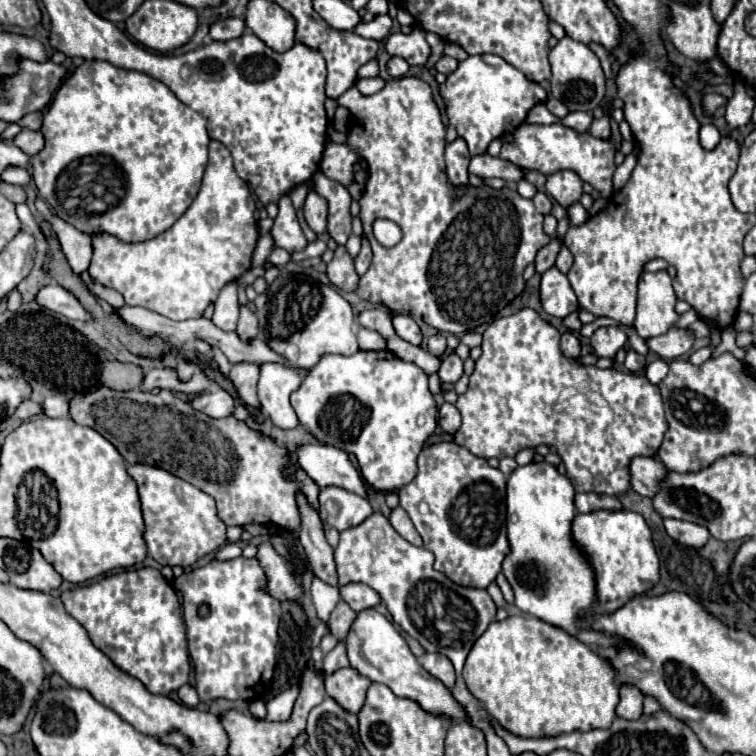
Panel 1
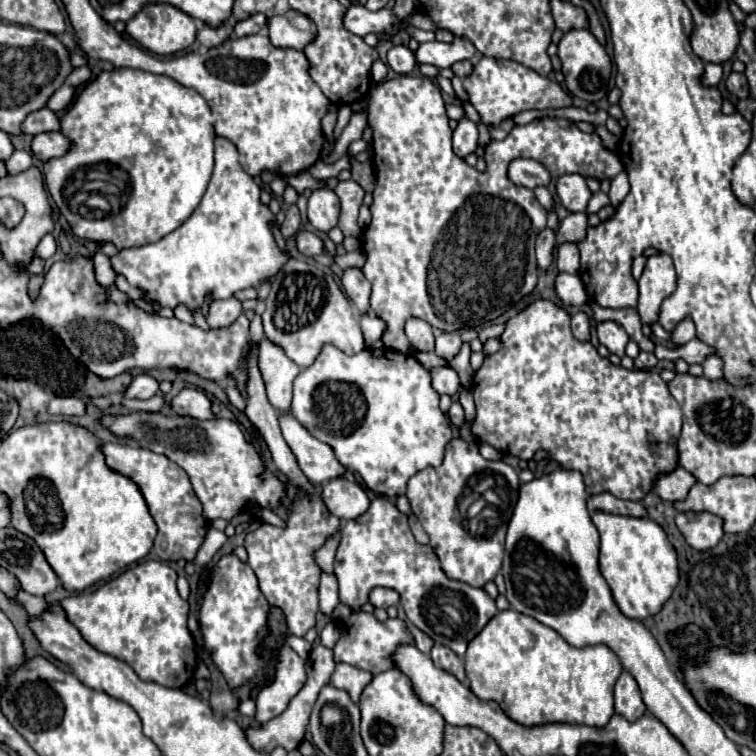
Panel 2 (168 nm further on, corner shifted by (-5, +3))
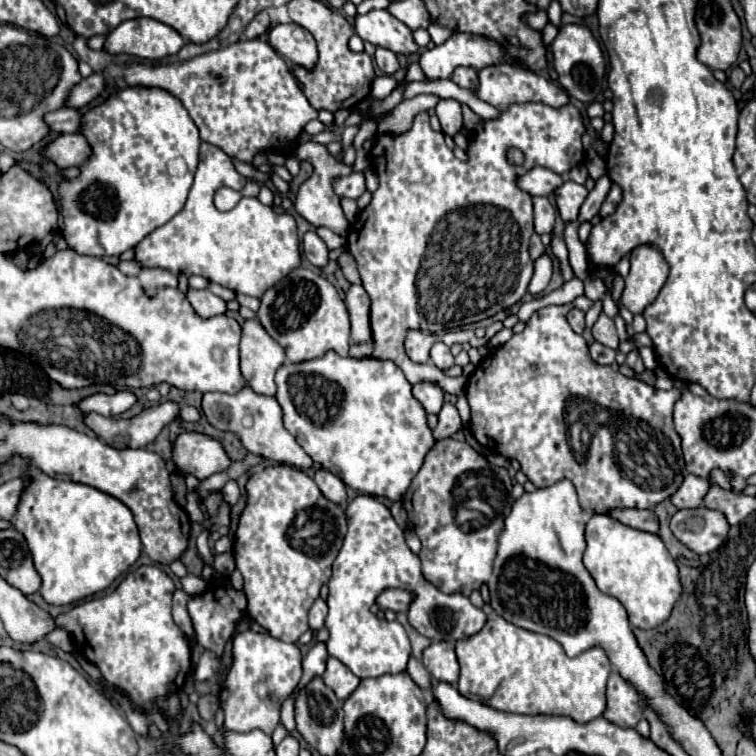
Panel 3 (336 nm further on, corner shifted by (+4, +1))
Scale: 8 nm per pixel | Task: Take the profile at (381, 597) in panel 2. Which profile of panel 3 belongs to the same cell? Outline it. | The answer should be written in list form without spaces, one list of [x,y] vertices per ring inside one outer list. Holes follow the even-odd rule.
[[[387,589],[377,597],[377,605],[381,609],[391,609],[391,611],[407,611],[411,603],[411,593],[403,591],[403,589]]]

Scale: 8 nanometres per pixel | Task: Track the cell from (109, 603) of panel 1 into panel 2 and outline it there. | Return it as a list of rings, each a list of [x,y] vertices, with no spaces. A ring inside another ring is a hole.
[[[142,561],[92,593],[76,593],[60,605],[86,643],[130,665],[142,681],[184,687],[194,679],[196,645],[188,631],[188,601],[178,595],[176,571],[162,561]]]

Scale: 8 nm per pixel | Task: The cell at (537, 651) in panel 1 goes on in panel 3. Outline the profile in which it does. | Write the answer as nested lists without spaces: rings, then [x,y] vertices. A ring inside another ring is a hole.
[[[495,615],[487,619],[485,627],[477,635],[457,641],[457,661],[461,665],[459,693],[467,695],[469,699],[479,699],[497,711],[519,715],[565,715],[577,723],[589,723],[601,717],[605,711],[605,685],[611,663],[601,647],[587,649],[571,659],[555,639],[515,627],[513,623],[507,623],[503,617]]]

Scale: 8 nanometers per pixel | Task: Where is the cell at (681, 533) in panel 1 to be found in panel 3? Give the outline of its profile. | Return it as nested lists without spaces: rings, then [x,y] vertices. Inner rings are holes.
[[[695,507],[677,511],[671,517],[671,531],[683,545],[703,555],[715,551],[723,543],[729,523],[719,511]]]

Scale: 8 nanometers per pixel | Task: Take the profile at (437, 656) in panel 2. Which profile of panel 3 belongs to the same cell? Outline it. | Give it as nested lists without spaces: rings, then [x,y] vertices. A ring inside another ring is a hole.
[[[445,641],[431,643],[423,651],[423,665],[435,681],[445,681],[455,685],[459,681],[459,663],[455,651],[447,647]]]

